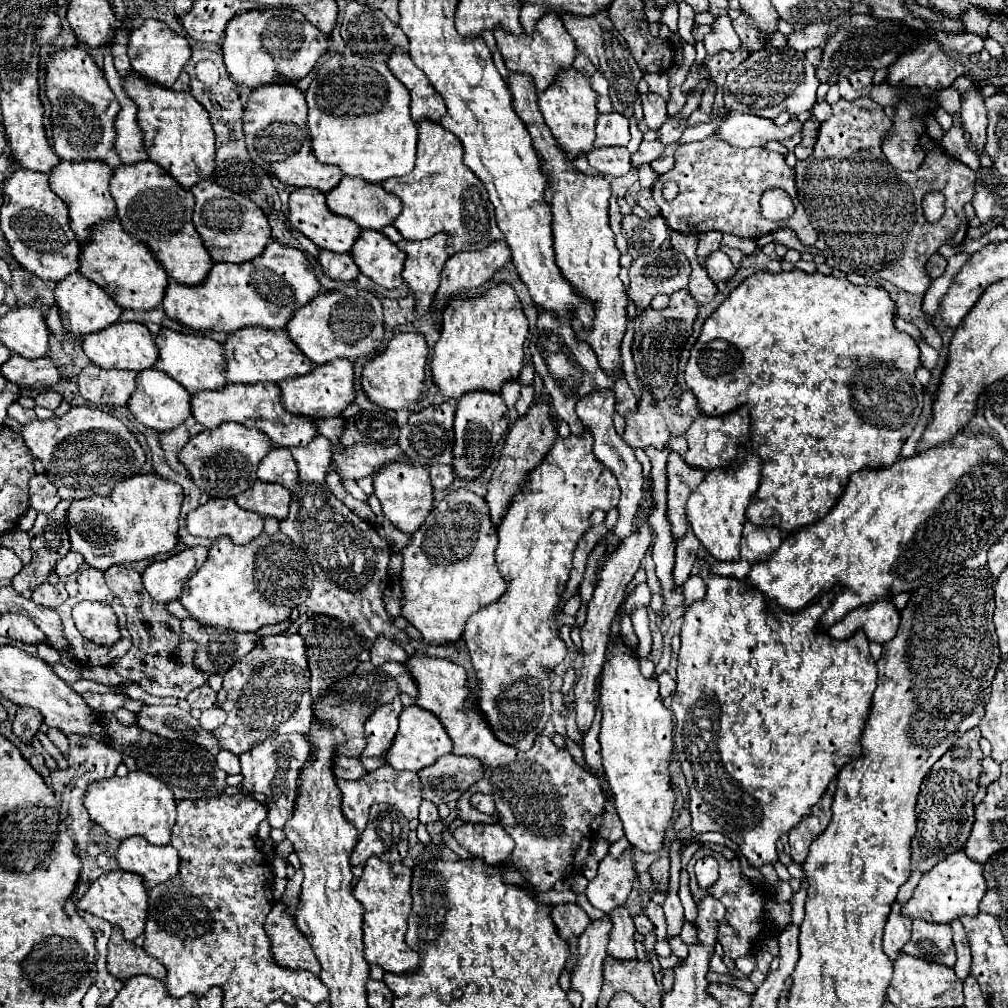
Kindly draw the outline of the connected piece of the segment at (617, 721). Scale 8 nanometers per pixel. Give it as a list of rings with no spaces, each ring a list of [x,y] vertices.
[[[619,639],[617,645],[609,643],[607,649],[607,661],[603,665],[601,673],[601,709],[603,709],[603,721],[601,721],[601,755],[603,755],[603,767],[609,779],[609,785],[615,793],[615,807],[617,815],[623,821],[625,837],[629,843],[643,851],[643,853],[659,853],[663,849],[663,839],[667,829],[671,827],[673,819],[673,807],[675,807],[675,791],[671,787],[671,763],[675,759],[673,753],[673,715],[663,705],[663,699],[659,695],[659,685],[655,679],[645,679],[639,671],[637,655],[625,647],[625,643]]]

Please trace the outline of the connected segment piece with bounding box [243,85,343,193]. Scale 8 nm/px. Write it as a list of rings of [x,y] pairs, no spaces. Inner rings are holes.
[[[263,85],[253,89],[247,105],[245,105],[245,113],[243,113],[243,131],[245,131],[245,143],[247,143],[247,151],[253,159],[255,165],[259,165],[261,169],[265,169],[267,173],[273,173],[275,177],[279,177],[279,181],[293,185],[293,187],[313,187],[319,189],[323,193],[331,191],[343,177],[341,169],[333,167],[333,165],[323,165],[315,159],[313,151],[311,151],[311,135],[305,129],[307,125],[307,103],[305,103],[305,95],[299,87],[295,85]]]

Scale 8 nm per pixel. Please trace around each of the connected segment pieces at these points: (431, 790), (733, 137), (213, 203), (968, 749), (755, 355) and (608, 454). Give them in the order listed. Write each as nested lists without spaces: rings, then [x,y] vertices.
[[[445,755],[439,757],[435,765],[425,767],[419,775],[425,787],[423,799],[441,805],[457,801],[473,783],[477,783],[483,775],[483,765],[473,757]]]
[[[731,113],[717,135],[735,147],[765,147],[769,141],[783,141],[793,137],[801,131],[801,127],[803,123],[797,119],[791,119],[787,125],[777,125],[773,119]]]
[[[211,181],[197,183],[191,187],[191,193],[195,195],[193,223],[213,261],[245,263],[261,255],[263,249],[271,243],[269,221],[261,207],[257,207],[251,199],[231,193],[229,189]]]
[[[979,727],[967,731],[961,735],[953,747],[931,767],[931,771],[925,775],[917,799],[917,833],[911,841],[911,875],[901,885],[897,901],[903,905],[911,899],[913,889],[917,887],[919,879],[925,871],[933,869],[945,855],[959,851],[965,847],[965,841],[969,839],[971,827],[973,827],[973,797],[979,789],[979,777],[981,777],[981,761],[983,753],[979,747]]]
[[[793,269],[793,271],[779,271],[779,273],[769,273],[769,271],[753,273],[739,287],[735,287],[729,293],[729,297],[705,321],[699,339],[695,341],[695,345],[691,349],[691,357],[689,357],[689,363],[685,369],[685,381],[687,381],[687,387],[699,399],[699,407],[703,413],[723,415],[741,405],[749,405],[751,449],[757,451],[763,459],[761,485],[757,489],[755,499],[747,507],[747,519],[753,521],[757,527],[775,525],[785,531],[797,531],[799,527],[815,523],[823,515],[827,515],[827,511],[829,511],[829,507],[833,507],[835,499],[841,497],[845,483],[849,481],[849,477],[855,471],[859,471],[863,467],[893,465],[899,459],[903,443],[913,433],[913,427],[919,421],[925,393],[923,393],[923,385],[915,379],[915,371],[921,365],[917,341],[911,335],[907,335],[895,327],[895,317],[897,317],[897,303],[889,297],[889,293],[883,287],[853,285],[847,279],[835,279],[835,277],[823,275],[819,271],[805,273],[801,269]]]
[[[603,389],[603,391],[595,391],[593,395],[585,395],[585,399],[581,399],[577,403],[577,415],[581,419],[581,423],[593,433],[595,443],[593,443],[593,453],[597,455],[597,459],[615,473],[619,487],[621,487],[621,499],[617,505],[619,517],[617,517],[617,525],[613,529],[613,533],[619,539],[629,537],[633,531],[637,531],[641,527],[639,523],[639,511],[641,511],[641,503],[643,503],[643,475],[641,475],[641,463],[635,459],[633,449],[615,433],[613,427],[613,411],[615,411],[615,393],[613,389]]]

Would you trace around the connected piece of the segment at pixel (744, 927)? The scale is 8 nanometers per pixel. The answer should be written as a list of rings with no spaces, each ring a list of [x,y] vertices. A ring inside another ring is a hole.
[[[709,847],[699,849],[699,851],[691,857],[691,861],[689,861],[689,865],[687,865],[687,873],[689,873],[689,879],[691,879],[689,887],[691,887],[691,893],[693,893],[693,899],[695,899],[695,901],[701,899],[703,893],[711,891],[713,895],[717,895],[717,899],[721,899],[721,903],[723,903],[725,909],[727,909],[725,919],[721,921],[721,927],[719,927],[719,935],[717,935],[717,937],[719,937],[717,941],[723,945],[725,955],[731,957],[731,959],[739,959],[741,955],[749,955],[751,945],[753,945],[753,941],[757,939],[757,935],[761,933],[761,927],[763,927],[763,921],[765,921],[763,903],[766,902],[766,898],[762,888],[749,879],[743,879],[743,877],[741,877],[741,866],[738,859],[735,859],[735,857],[733,857],[733,859],[725,859],[721,853],[711,851]],[[703,855],[713,855],[713,857],[719,861],[719,879],[717,879],[717,883],[711,885],[709,889],[699,889],[697,877],[695,877],[695,871],[693,871],[697,859],[703,857]]]

